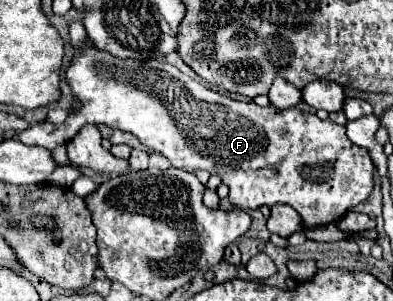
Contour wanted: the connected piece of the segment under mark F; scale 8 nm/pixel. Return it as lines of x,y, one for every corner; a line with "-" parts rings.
85,40
79,54
73,56
69,68
65,70
67,84
77,100
73,112
69,112
65,124
39,122
29,126
17,138
29,146
45,146
49,150
61,146
85,124
105,124
123,132
131,132
139,138
143,146
153,152
163,154
175,168
183,170
207,170
217,174
229,186
231,204
241,210
257,210
259,206
289,204
295,208
303,220
305,228
327,226
339,222
347,210
365,202
373,192
373,160
367,148
353,144
345,128
331,122
319,120
311,112
299,108
277,110
273,106
261,108
255,102
239,102
211,88
205,88
197,80
179,72
175,66
167,64
163,58
151,60
123,60
113,54
99,50
93,40

